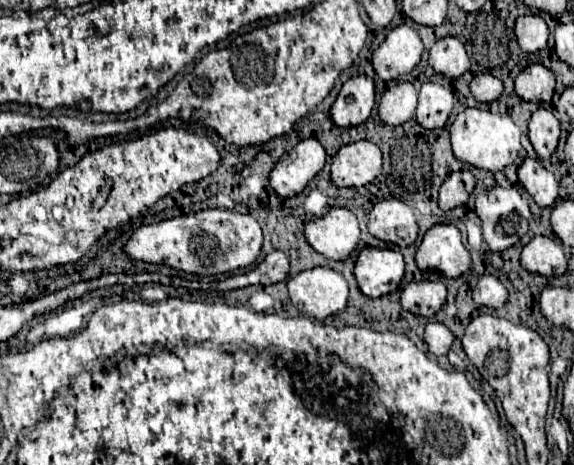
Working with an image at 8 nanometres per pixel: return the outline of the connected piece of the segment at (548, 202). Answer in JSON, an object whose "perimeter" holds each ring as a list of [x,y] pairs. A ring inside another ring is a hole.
{"perimeter":[[[526,158],[518,168],[518,180],[540,208],[554,206],[558,198],[558,182],[538,160]]]}

